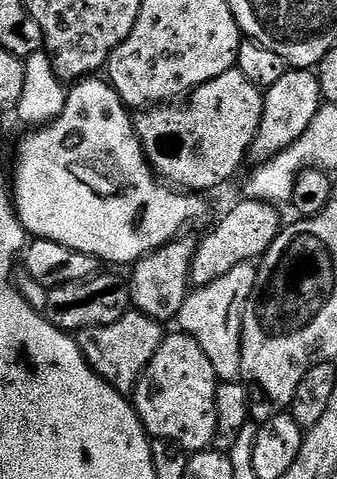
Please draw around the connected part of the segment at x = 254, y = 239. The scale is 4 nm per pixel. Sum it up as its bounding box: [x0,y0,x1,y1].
[190,198,283,288]

